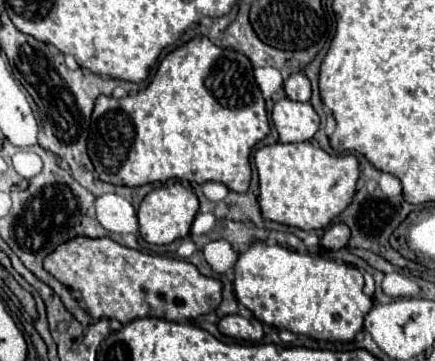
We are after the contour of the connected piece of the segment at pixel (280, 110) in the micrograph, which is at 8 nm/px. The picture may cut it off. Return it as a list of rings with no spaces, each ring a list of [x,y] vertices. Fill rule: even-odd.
[[[287,97],[279,99],[273,107],[273,123],[279,131],[281,143],[301,143],[309,141],[319,123],[319,115],[311,107],[311,103],[291,101]]]

